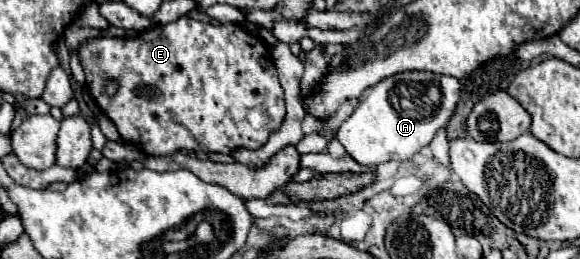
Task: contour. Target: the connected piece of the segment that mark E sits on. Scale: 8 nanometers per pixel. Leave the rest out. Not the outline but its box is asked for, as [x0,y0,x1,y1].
[78,16,286,156]

